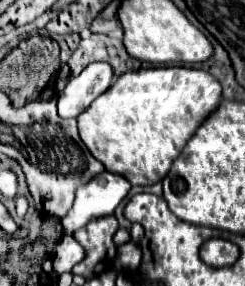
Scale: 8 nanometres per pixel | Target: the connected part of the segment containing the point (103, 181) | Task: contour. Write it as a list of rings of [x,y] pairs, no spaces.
[[[107,170],[97,174],[93,180],[77,188],[73,208],[63,218],[65,234],[73,234],[93,218],[115,214],[115,208],[125,200],[129,190],[131,184],[123,176]]]

